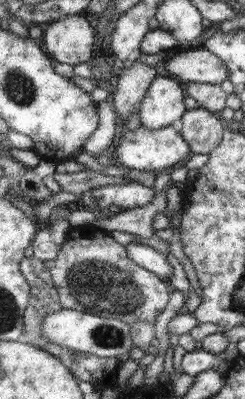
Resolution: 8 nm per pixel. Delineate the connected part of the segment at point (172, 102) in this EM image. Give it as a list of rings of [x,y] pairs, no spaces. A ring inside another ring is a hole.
[[[158,75],[142,102],[139,112],[141,124],[150,129],[178,125],[189,110],[184,104],[186,94],[180,80]]]

